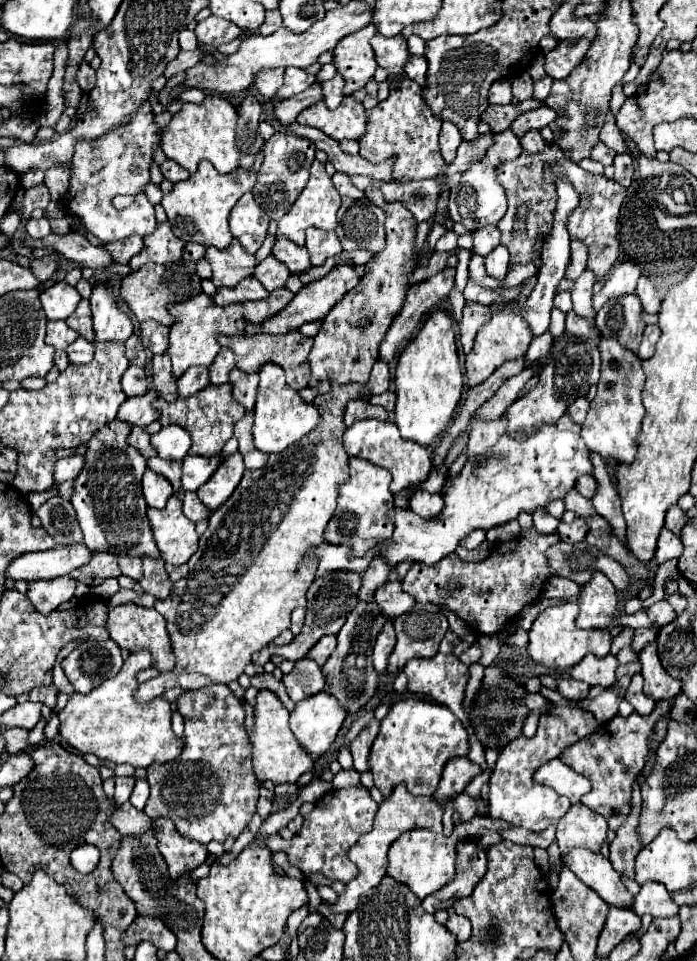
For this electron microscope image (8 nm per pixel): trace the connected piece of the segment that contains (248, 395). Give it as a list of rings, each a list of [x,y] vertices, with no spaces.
[[[234,367],[234,371],[230,373],[230,385],[232,385],[234,399],[238,403],[242,403],[246,407],[246,411],[252,411],[254,409],[254,403],[256,403],[258,375],[256,373],[238,371],[238,367]]]

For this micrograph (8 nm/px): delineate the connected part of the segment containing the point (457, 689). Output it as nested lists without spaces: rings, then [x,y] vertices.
[[[438,653],[430,659],[410,659],[410,663],[406,663],[406,667],[404,667],[404,673],[408,675],[408,691],[430,695],[434,701],[446,705],[464,725],[468,725],[468,717],[462,709],[464,689],[466,689],[466,683],[470,679],[468,669],[470,669],[470,665],[462,665],[462,661],[456,655]]]

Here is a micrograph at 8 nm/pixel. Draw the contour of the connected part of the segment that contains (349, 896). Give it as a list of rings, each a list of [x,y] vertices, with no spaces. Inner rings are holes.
[[[398,785],[392,795],[382,801],[378,813],[376,813],[376,819],[374,819],[374,829],[366,835],[362,835],[354,847],[350,847],[348,851],[348,857],[352,863],[358,865],[360,873],[358,877],[354,877],[350,883],[346,883],[346,891],[338,895],[336,903],[328,903],[328,907],[334,911],[334,913],[352,913],[356,907],[358,907],[358,901],[360,901],[360,895],[364,891],[370,891],[372,887],[376,887],[382,877],[386,875],[386,853],[390,849],[390,845],[406,831],[410,829],[416,829],[416,827],[426,828],[427,823],[431,831],[436,833],[442,833],[444,827],[442,824],[443,811],[440,811],[440,807],[434,805],[434,801],[430,797],[416,797],[412,793],[406,791],[404,785]]]

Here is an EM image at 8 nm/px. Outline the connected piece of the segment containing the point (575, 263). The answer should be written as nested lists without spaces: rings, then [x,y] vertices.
[[[574,239],[572,241],[572,259],[566,269],[566,279],[576,281],[580,277],[580,273],[586,269],[586,261],[588,261],[588,247],[580,239]]]

